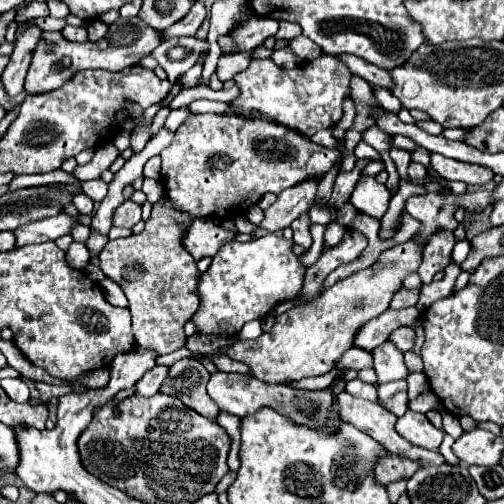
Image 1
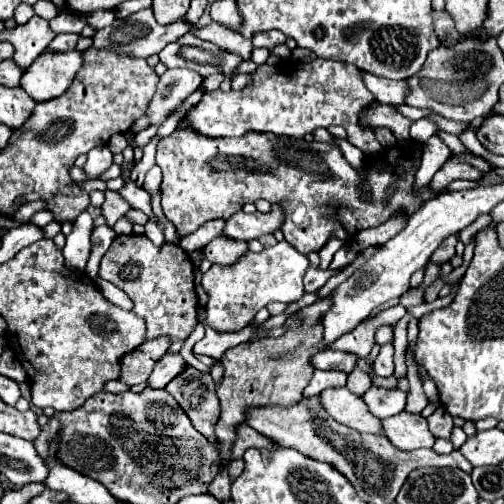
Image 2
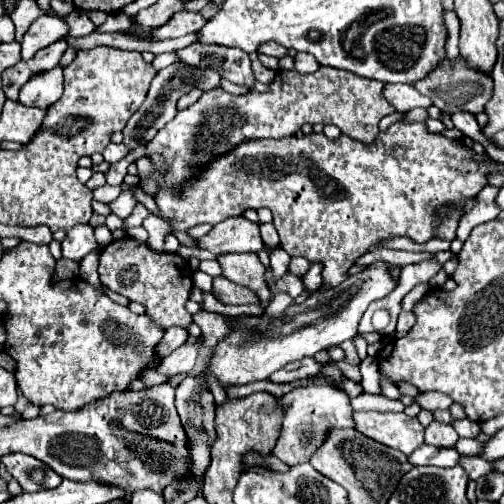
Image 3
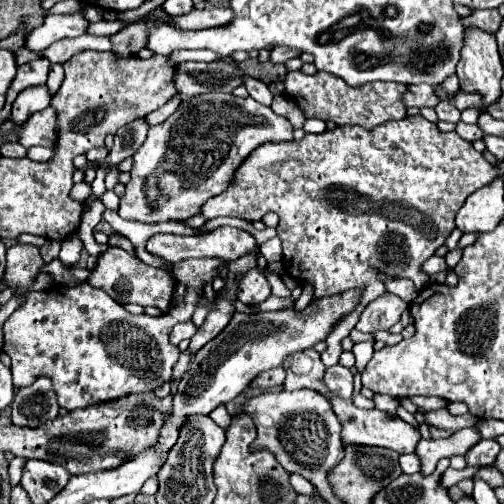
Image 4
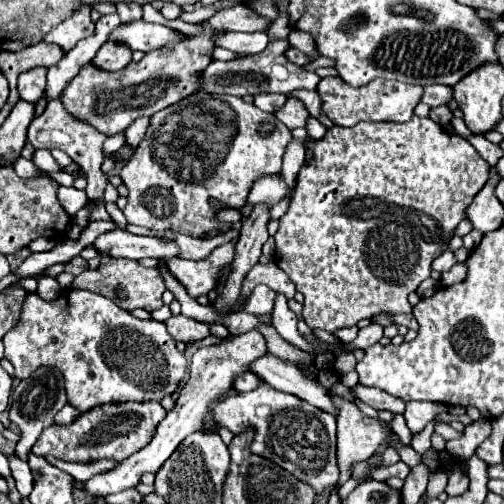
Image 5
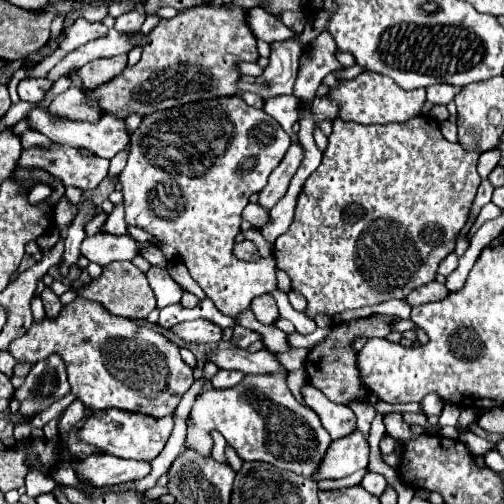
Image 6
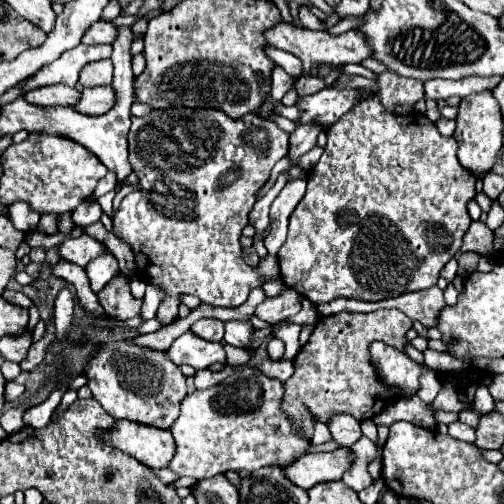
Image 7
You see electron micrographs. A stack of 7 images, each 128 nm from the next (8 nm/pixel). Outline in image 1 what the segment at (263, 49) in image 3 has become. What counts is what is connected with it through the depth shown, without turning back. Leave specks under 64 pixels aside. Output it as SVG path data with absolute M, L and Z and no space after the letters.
M266 18L266 22L242 22L232 32L228 32L228 36L240 52L250 52L276 32L278 32L278 22Z

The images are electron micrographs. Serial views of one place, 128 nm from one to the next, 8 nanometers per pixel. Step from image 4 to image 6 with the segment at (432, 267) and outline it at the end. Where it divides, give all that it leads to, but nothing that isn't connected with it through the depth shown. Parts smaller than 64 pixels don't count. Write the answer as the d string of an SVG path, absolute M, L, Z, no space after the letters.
M452 252L452 254L448 254L442 262L440 262L440 266L438 266L438 272L442 274L442 276L448 276L454 268L456 268L456 264L458 264L458 256Z

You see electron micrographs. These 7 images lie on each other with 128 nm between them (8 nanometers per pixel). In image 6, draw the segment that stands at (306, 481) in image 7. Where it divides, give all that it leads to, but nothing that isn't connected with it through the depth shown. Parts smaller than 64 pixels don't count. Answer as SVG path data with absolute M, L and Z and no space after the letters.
M354 430L348 436L338 438L330 444L324 456L324 464L320 464L320 476L316 480L344 478L348 474L364 470L368 458L370 458L368 438L360 430Z

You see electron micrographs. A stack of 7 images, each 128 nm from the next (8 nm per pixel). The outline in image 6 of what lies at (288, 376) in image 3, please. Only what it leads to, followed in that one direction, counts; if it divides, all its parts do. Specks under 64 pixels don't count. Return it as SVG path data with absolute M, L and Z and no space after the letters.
M218 370L218 374L210 382L214 384L214 388L232 388L232 386L240 384L242 378L244 378L244 374L236 372L236 370Z

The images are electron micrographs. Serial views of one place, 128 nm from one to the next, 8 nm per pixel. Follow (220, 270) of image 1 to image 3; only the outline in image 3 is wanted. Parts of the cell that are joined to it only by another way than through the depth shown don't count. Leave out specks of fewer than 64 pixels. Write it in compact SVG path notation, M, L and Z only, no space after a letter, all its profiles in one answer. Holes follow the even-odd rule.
M266 268L264 278L266 278L266 284L268 284L268 288L272 290L272 294L282 294L282 292L284 292L284 294L288 294L292 300L296 300L296 298L302 294L302 290L304 290L302 278L294 276L292 272L286 272L286 274L280 276L278 280L274 280L272 268ZM226 276L212 278L212 292L214 292L216 300L220 300L222 304L228 304L228 306L258 304L260 302L260 298L254 290L250 290L248 286L240 286L240 284L228 280Z

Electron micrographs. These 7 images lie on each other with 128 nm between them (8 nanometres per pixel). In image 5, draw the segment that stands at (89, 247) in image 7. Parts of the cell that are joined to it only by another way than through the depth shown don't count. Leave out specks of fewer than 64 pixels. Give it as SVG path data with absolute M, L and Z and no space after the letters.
M122 228L104 232L96 238L94 248L100 250L100 256L124 256L132 260L140 258L176 258L180 248L176 240L162 240L156 236L134 236Z

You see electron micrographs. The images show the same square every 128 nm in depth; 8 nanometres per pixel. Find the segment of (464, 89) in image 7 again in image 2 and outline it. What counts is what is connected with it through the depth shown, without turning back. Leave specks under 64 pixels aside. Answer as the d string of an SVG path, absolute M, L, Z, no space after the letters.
M362 72L362 80L366 84L366 88L376 96L378 102L382 104L404 104L404 96L406 96L406 82L404 80L388 80L388 78L380 78L374 76L370 72Z

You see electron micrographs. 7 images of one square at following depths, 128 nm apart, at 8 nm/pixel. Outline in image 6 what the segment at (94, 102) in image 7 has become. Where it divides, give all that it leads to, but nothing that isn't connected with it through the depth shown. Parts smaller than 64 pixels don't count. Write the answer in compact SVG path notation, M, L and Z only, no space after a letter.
M70 86L66 92L58 94L54 102L50 104L48 112L58 118L68 118L68 120L78 120L78 122L96 122L100 120L100 112L94 104L84 102L84 88L80 86Z

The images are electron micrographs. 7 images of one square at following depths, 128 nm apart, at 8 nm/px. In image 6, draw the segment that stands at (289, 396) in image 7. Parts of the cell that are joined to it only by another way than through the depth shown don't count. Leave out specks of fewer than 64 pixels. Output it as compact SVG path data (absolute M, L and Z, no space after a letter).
M382 314L338 324L324 342L320 342L308 352L306 372L310 384L320 388L330 400L338 400L340 404L346 404L348 400L360 400L366 394L366 388L360 384L360 374L356 372L356 352L350 348L350 344L356 336L386 338L390 334L390 326L392 326L392 316L382 316Z

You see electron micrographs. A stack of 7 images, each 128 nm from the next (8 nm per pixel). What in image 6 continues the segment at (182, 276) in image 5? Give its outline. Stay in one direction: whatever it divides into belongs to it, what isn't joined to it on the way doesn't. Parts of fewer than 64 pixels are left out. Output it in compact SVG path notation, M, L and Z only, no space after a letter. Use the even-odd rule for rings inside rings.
M242 240L238 244L234 244L234 256L238 256L240 260L258 260L260 254L258 254L258 248L250 242L250 240ZM144 248L144 250L142 250L142 256L144 256L150 264L168 264L166 254L162 254L162 250L158 250L158 248Z

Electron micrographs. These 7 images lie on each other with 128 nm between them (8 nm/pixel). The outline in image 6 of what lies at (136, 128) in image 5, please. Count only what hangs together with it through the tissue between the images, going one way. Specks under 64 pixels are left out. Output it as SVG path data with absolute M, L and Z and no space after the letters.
M130 144L124 148L124 152L118 152L112 160L110 160L110 178L118 176L122 172L122 168L126 166L126 160L128 160L128 154L130 154Z

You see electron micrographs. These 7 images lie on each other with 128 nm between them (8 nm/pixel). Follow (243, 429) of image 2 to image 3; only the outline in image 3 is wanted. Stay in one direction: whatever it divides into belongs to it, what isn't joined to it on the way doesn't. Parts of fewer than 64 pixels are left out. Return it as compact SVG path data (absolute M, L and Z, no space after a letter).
M302 386L280 398L280 405L286 408L284 428L272 454L280 458L284 464L300 464L306 462L316 446L324 440L330 428L354 428L354 410L350 406L350 396L344 390L330 386Z

